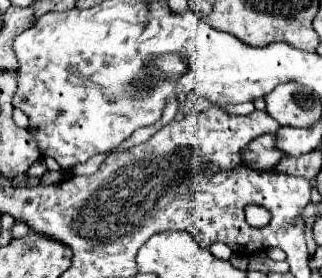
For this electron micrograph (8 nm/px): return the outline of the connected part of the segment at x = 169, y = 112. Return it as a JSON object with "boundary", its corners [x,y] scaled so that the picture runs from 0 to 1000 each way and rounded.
{"boundary":[[[540,356],[540,363],[528,363],[528,371],[509,385],[509,406],[503,406],[503,428],[491,435],[491,457],[503,457],[503,450],[516,450],[516,442],[540,435],[547,406],[553,406],[553,363]]]}

